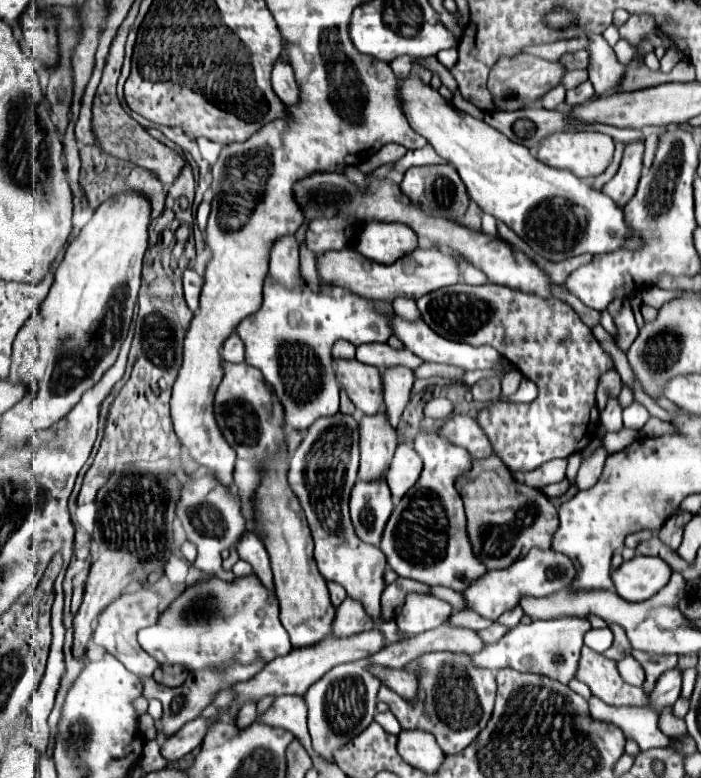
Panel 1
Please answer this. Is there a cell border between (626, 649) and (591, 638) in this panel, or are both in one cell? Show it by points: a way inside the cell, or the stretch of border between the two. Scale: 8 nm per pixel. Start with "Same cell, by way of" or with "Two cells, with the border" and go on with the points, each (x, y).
Two cells, with the border (604, 654), (613, 645), (613, 633), (610, 631), (610, 628)

